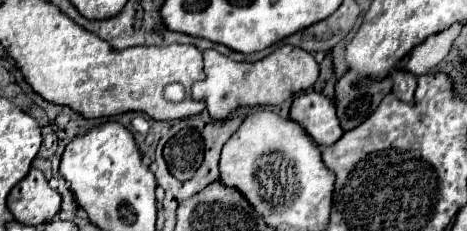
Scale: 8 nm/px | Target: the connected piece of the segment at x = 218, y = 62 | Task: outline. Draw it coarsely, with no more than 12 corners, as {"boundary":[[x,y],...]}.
{"boundary":[[296,46],[258,62],[206,50],[192,96],[214,120],[240,106],[278,106],[318,80]]}

